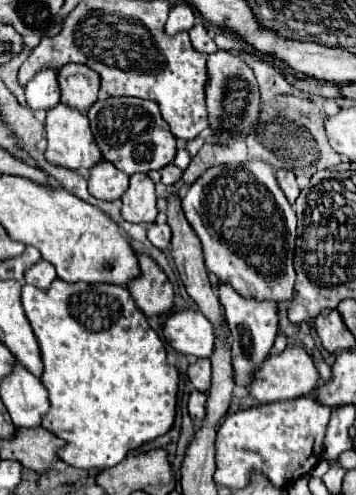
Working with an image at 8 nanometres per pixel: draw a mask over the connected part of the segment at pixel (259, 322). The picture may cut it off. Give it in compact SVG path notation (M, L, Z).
M217 282L217 294L219 302L225 310L225 320L231 330L231 354L233 354L233 368L235 368L235 382L239 386L249 386L253 380L255 370L261 366L261 362L269 356L273 348L273 340L277 336L277 322L279 322L279 312L275 302L257 302L243 298L233 290L233 286L227 286L225 282Z

